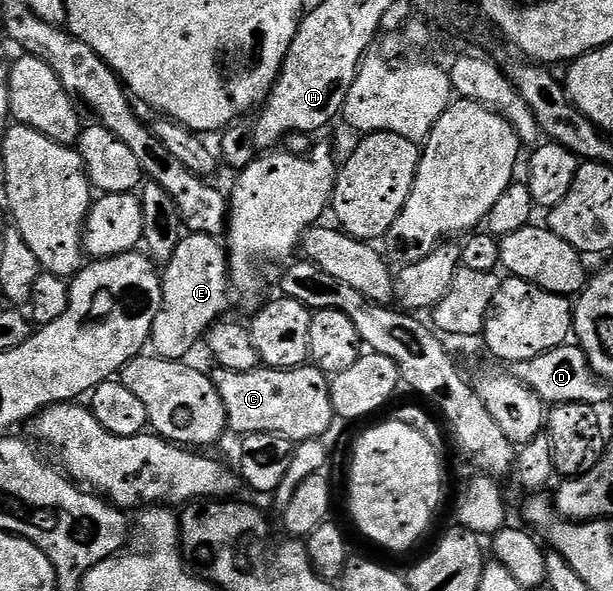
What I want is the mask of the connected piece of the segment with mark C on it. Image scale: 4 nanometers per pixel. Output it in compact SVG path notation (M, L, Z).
M308 364L292 370L260 368L253 372L216 369L213 377L225 404L227 425L232 435L273 432L298 444L310 438L324 437L331 422L336 421L331 403L331 383L328 375L319 373L316 366Z

